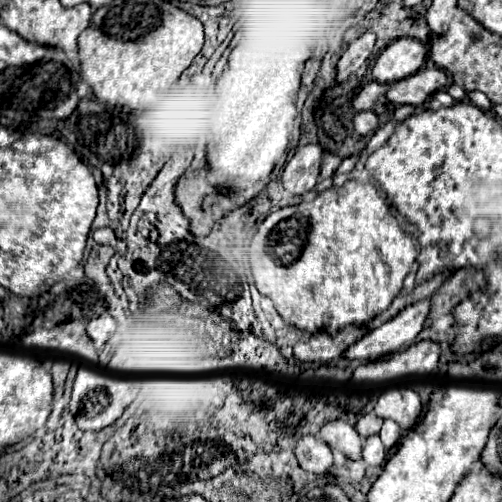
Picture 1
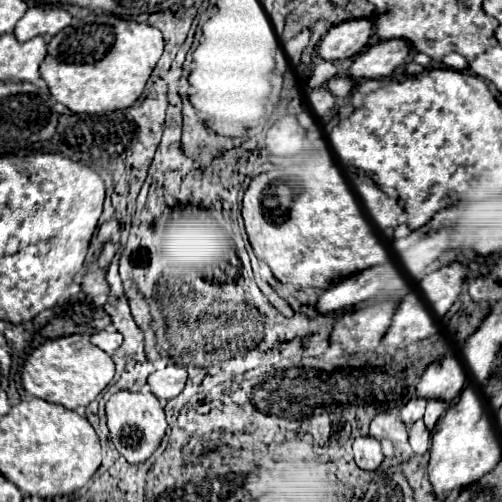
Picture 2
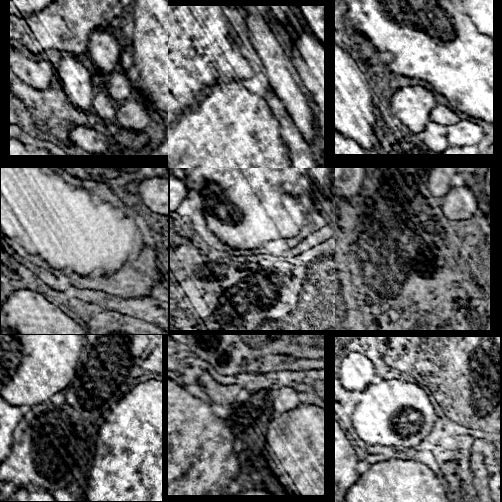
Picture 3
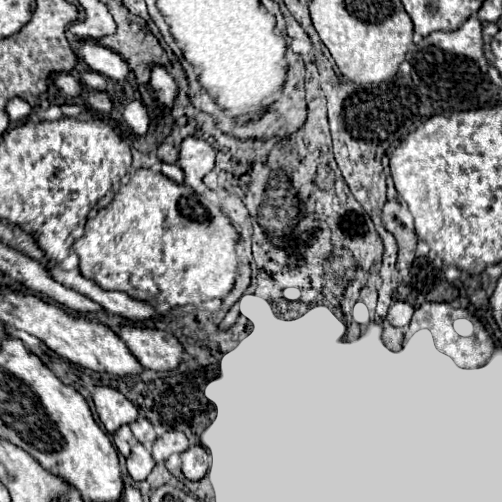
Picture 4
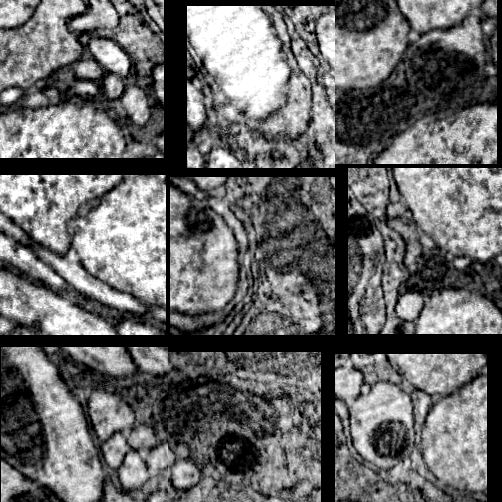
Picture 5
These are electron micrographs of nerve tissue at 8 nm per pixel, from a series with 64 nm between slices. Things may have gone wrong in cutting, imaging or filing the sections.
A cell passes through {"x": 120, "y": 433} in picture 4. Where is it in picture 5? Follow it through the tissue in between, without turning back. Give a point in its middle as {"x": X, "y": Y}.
{"x": 113, "y": 449}

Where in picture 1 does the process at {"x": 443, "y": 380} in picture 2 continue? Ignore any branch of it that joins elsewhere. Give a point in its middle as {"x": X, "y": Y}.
{"x": 403, "y": 405}

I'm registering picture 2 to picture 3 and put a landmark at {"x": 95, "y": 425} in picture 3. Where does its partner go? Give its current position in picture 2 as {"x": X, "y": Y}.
{"x": 47, "y": 149}

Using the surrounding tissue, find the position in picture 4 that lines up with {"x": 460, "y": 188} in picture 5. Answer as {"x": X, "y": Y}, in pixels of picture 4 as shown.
{"x": 456, "y": 186}

